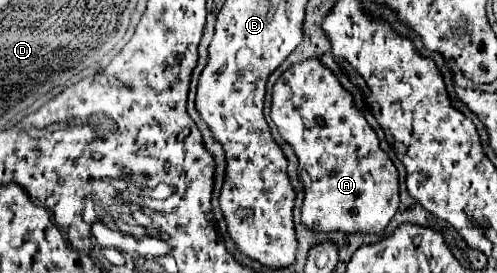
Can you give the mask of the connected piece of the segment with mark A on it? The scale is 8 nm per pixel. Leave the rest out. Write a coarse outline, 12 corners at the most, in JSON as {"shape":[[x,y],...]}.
{"shape":[[292,64],[270,118],[302,224],[382,234],[398,170],[332,70]]}

